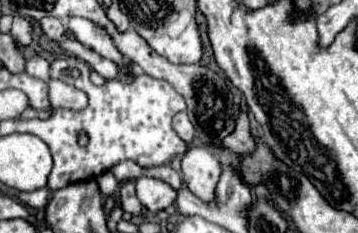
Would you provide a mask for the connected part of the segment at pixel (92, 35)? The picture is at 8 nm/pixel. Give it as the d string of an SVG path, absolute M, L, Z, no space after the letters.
M70 17L68 19L68 29L84 47L90 47L98 55L114 61L116 65L126 63L124 55L116 49L112 37L106 33L106 29L102 29L102 25L94 23L90 19L84 19L84 17Z

